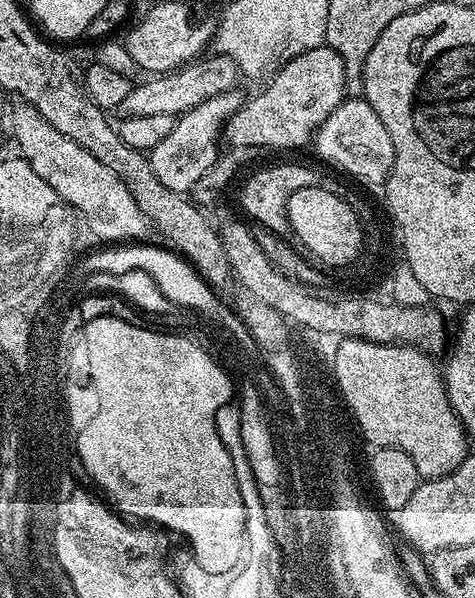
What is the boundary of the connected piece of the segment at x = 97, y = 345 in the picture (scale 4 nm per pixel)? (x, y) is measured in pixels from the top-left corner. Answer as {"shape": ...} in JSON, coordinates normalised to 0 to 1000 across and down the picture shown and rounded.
{"shape":[[[204,527],[171,545],[143,584],[143,640],[137,644],[139,682],[145,709],[168,722],[156,727],[156,754],[164,774],[179,781],[183,799],[192,801],[213,823],[240,843],[246,856],[286,871],[314,868],[320,875],[339,875],[379,895],[389,895],[404,906],[404,928],[429,962],[444,965],[455,955],[472,955],[484,948],[501,926],[501,908],[512,886],[505,861],[505,828],[497,828],[497,808],[488,808],[488,781],[480,774],[480,761],[455,741],[455,727],[446,727],[446,687],[472,679],[472,661],[480,661],[480,640],[472,640],[472,627],[421,594],[425,584],[413,570],[385,567],[385,559],[343,560],[316,550],[291,550],[291,543],[274,543],[265,537],[248,537],[229,527]]]}

